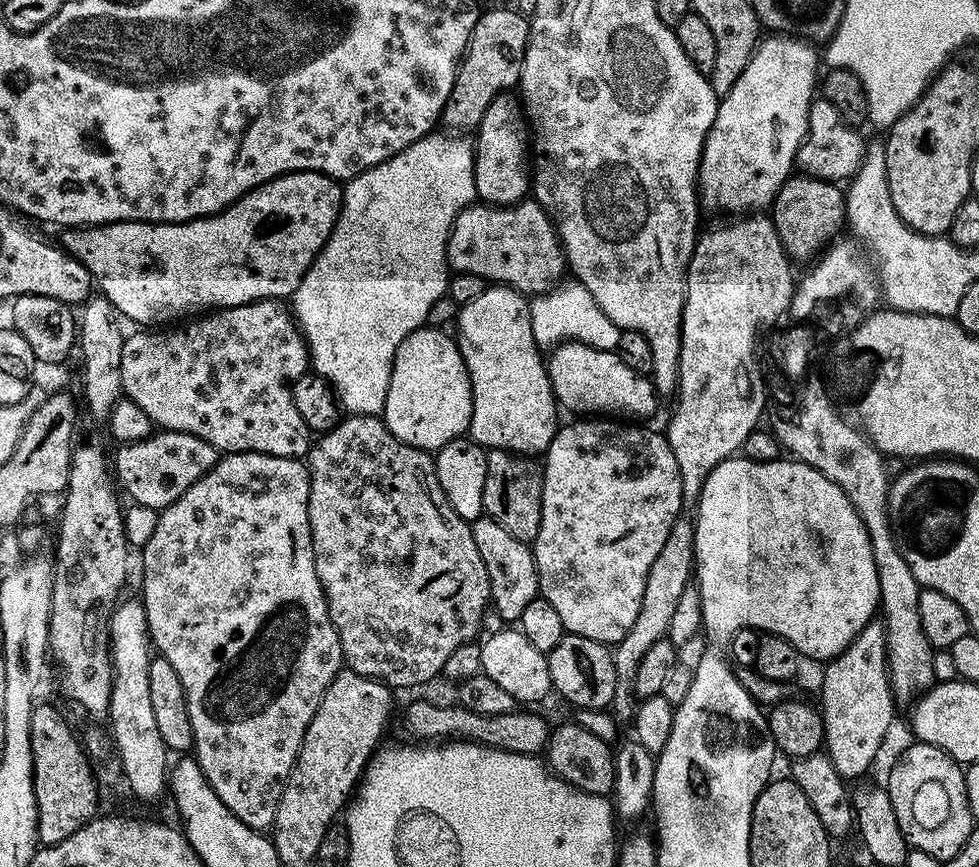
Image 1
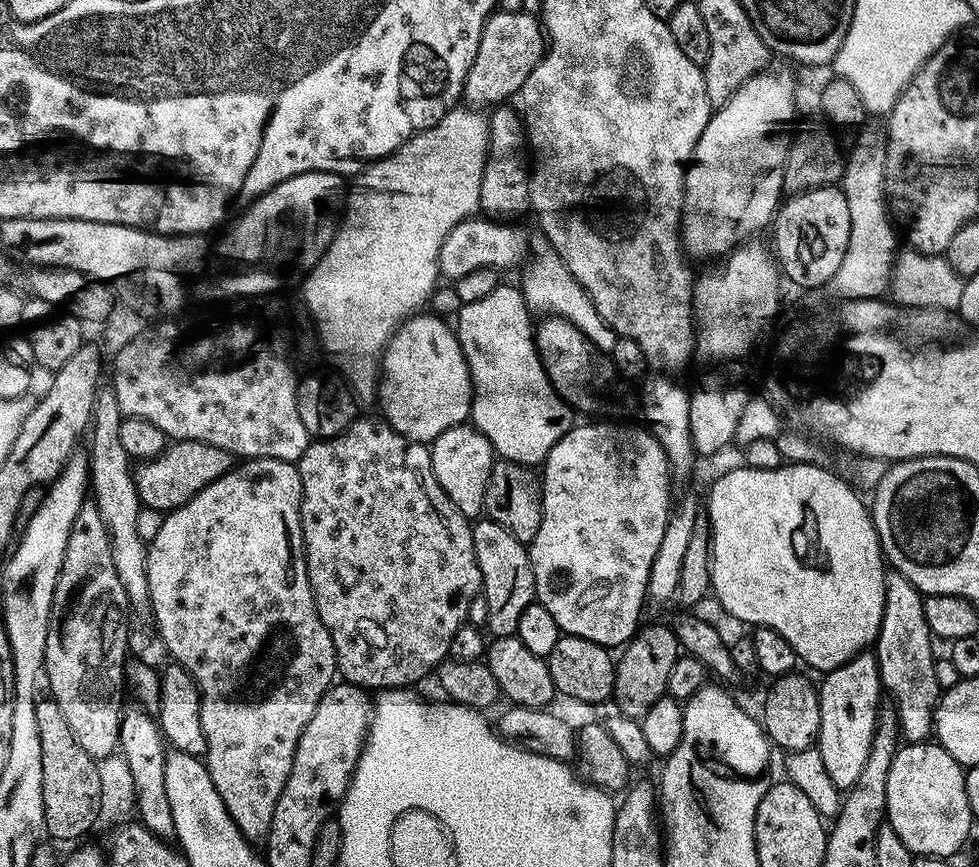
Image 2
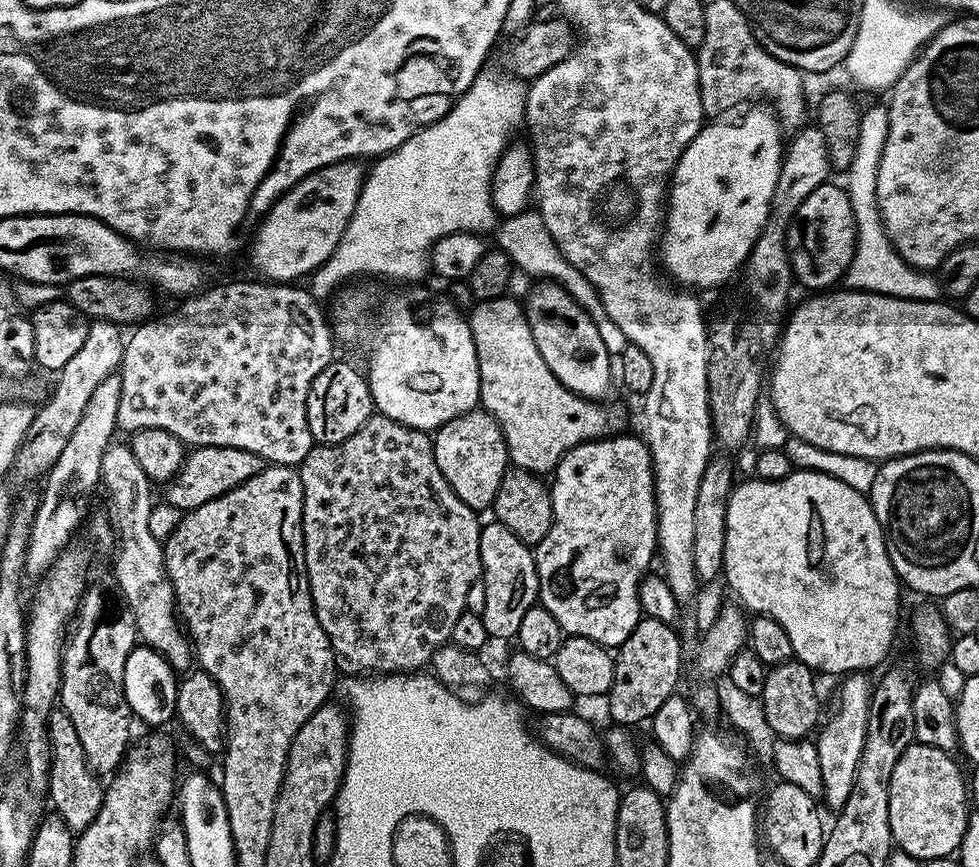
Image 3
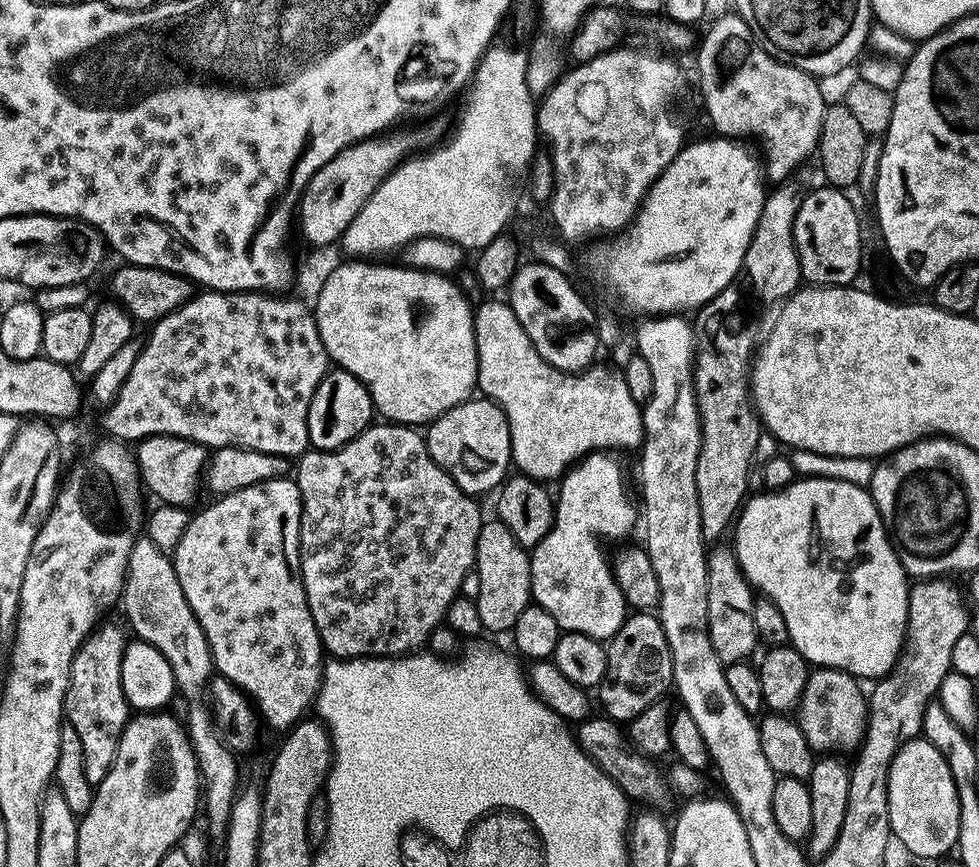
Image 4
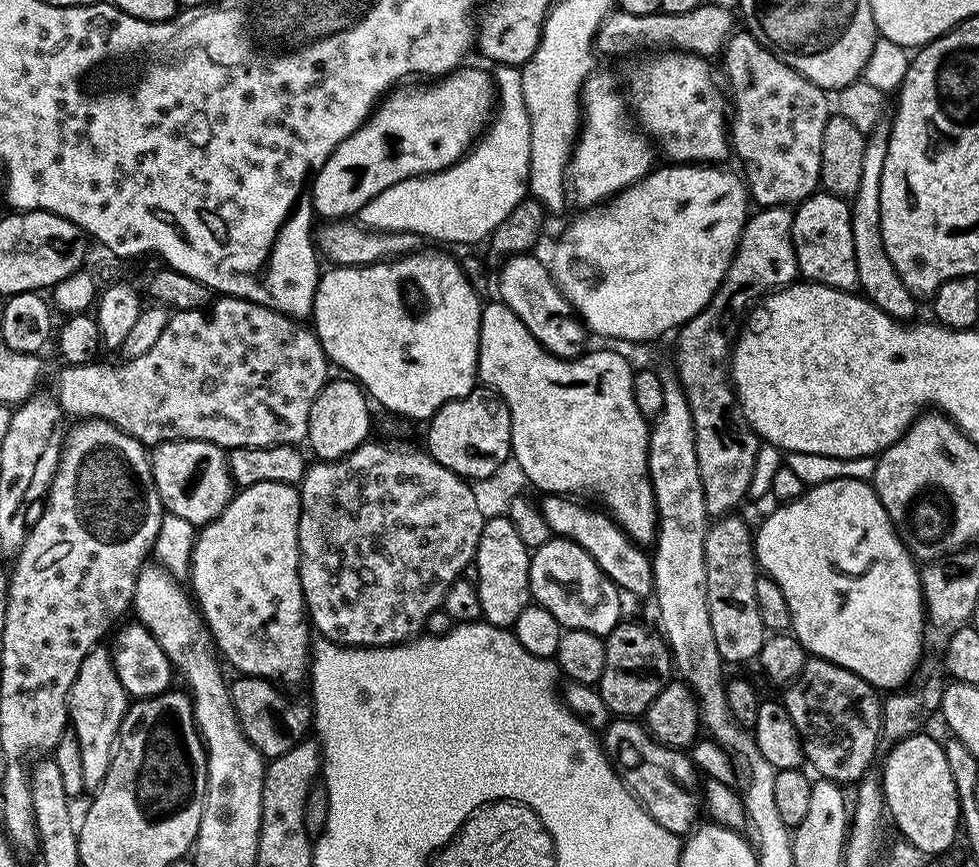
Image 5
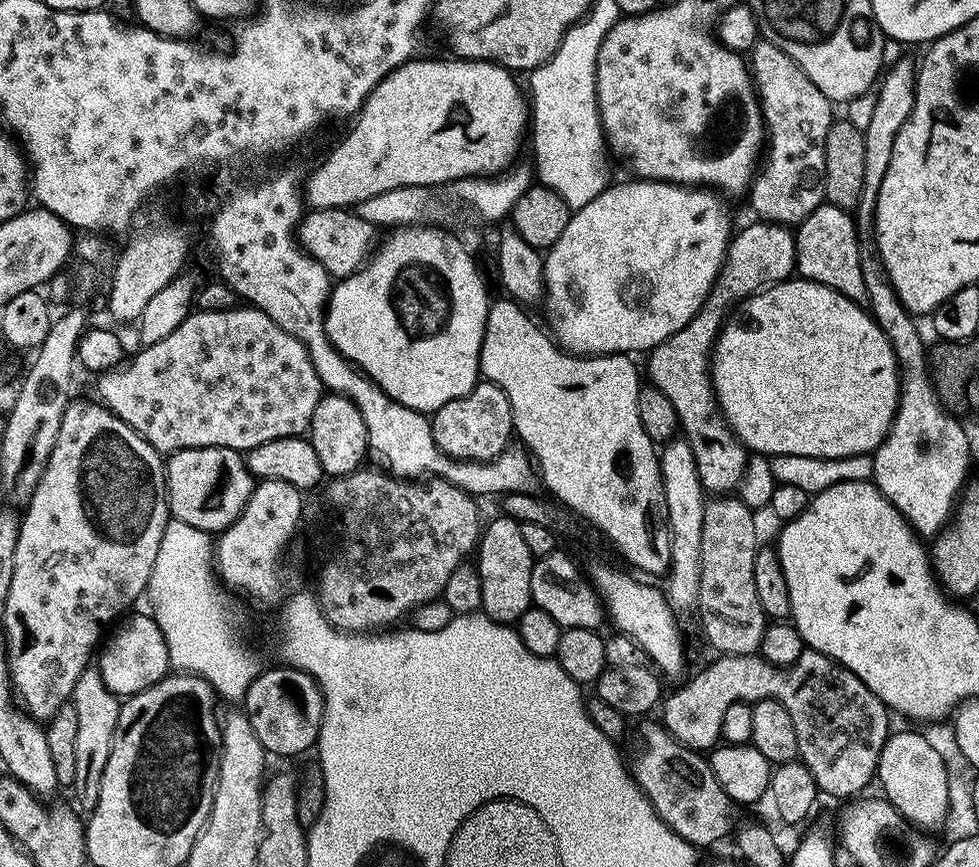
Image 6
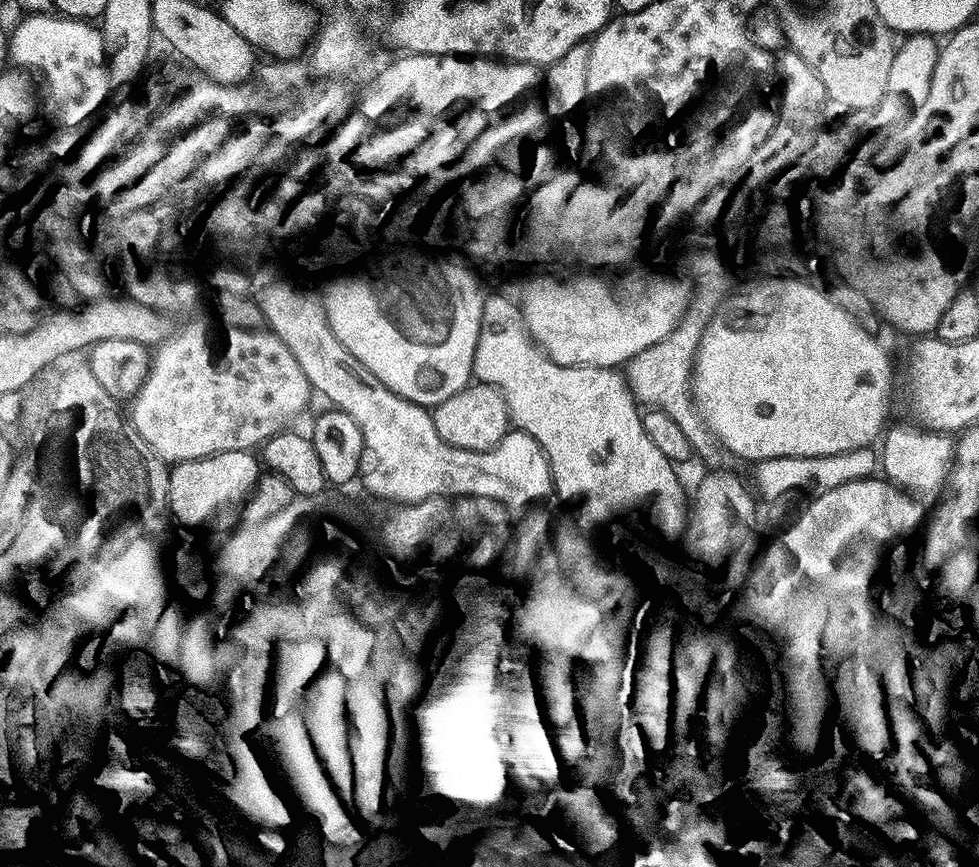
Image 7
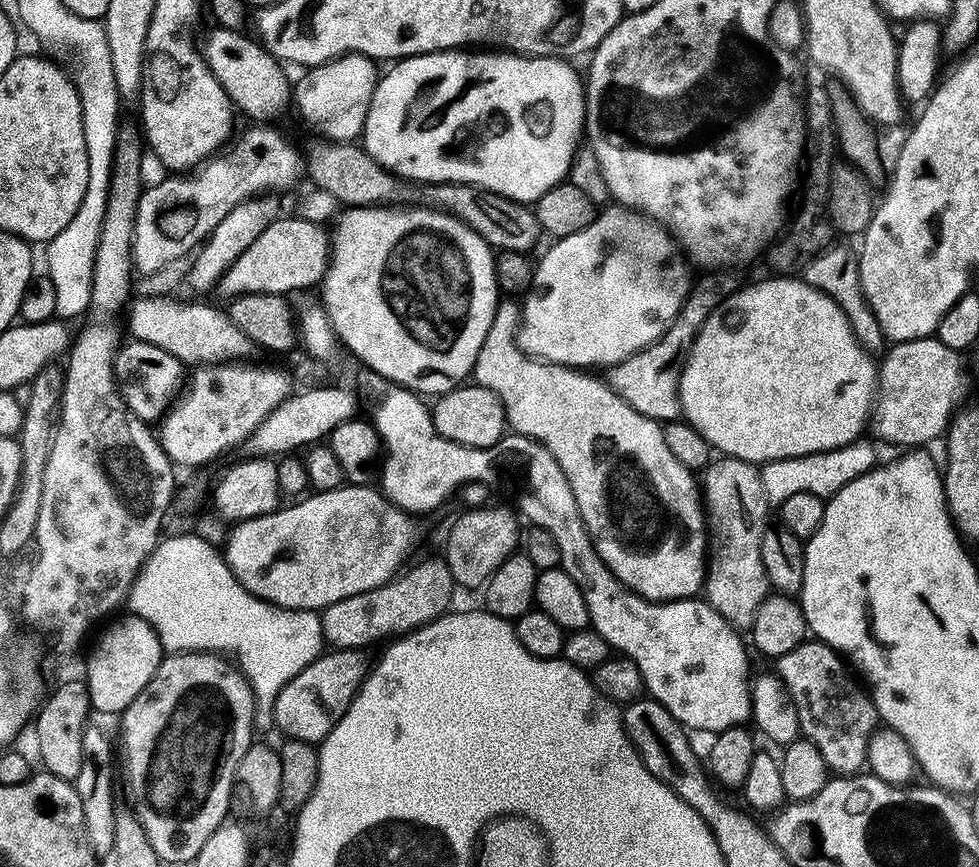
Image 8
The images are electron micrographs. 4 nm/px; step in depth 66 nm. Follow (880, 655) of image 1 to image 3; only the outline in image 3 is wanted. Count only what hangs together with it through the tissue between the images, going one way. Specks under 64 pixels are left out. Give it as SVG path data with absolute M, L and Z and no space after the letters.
M848 674L839 681L841 684L836 692L832 717L823 721L814 740L822 769L822 800L832 810L846 806L846 798L850 798L850 789L854 786L854 774L858 774L858 758L862 758L862 742L866 742L868 707L872 697L872 684L867 678L864 674Z

